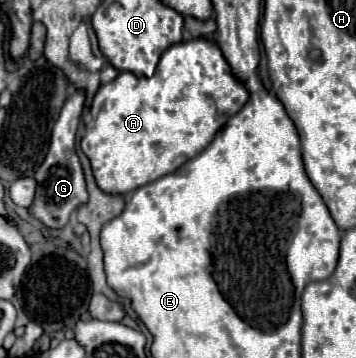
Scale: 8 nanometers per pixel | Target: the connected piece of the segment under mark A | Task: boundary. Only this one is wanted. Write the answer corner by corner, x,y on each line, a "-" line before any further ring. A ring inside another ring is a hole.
185,39
177,45
171,45
161,55
153,77
119,73
117,79
99,87
91,105
93,121
87,125
81,149
89,157
95,181
97,185
101,185
101,189
105,189
105,193
127,195
129,191
147,185
149,181
173,173
185,161
201,153
209,145
209,141
213,141
215,133
225,125
225,121
235,115
247,99
249,91
245,89
245,83
235,77
233,69
229,67
219,45
213,39

